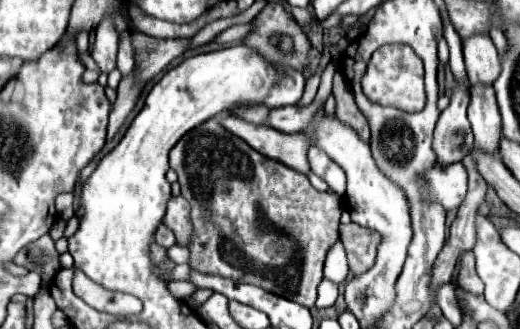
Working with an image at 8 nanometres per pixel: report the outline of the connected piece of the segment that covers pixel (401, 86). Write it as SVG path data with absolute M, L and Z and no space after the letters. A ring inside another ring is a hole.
M408 44L380 46L368 64L368 72L361 80L363 92L378 104L390 104L404 112L418 112L424 106L424 66L418 54Z

